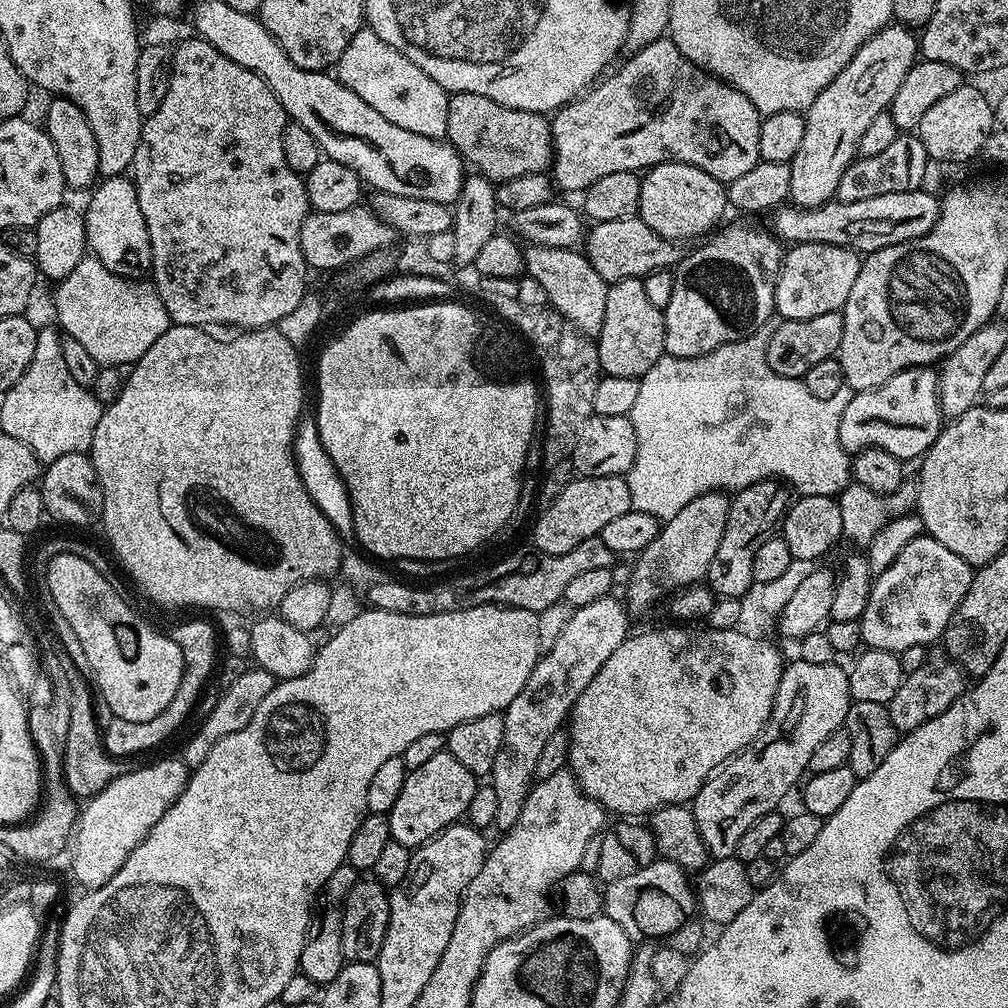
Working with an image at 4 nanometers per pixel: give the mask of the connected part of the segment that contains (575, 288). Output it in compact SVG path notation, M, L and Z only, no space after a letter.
M533 244L524 248L524 266L527 275L538 278L540 285L545 288L551 307L561 312L584 336L599 337L602 318L606 318L609 283L602 278L602 274L598 274L598 270L594 270L583 251Z

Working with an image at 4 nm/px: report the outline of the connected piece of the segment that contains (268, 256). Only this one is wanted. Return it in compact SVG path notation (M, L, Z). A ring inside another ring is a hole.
M199 38L191 39L192 40L182 41L178 46L175 45L172 53L170 90L166 90L166 98L163 100L162 106L158 106L158 110L154 110L154 114L150 114L143 123L141 123L138 150L134 150L134 162L130 169L130 179L132 183L135 184L136 193L138 194L138 206L142 210L142 218L146 218L146 230L150 234L150 250L152 251L150 280L157 294L160 296L161 301L164 303L172 324L185 324L186 326L194 326L195 328L203 328L205 330L211 329L213 327L211 324L229 324L230 327L236 328L232 330L251 330L254 328L276 326L279 325L282 318L286 318L286 314L290 314L290 310L294 310L294 306L298 306L298 302L302 302L302 298L309 291L308 275L310 275L310 269L308 263L304 261L302 242L300 241L302 222L307 218L310 211L306 186L304 185L305 177L299 172L290 170L290 166L286 166L286 154L282 154L282 134L284 133L286 117L284 115L282 102L278 102L274 90L270 90L270 86L266 86L266 82L258 74L246 70L246 66L238 66L238 62L230 62L230 58L226 58L226 54L222 54L217 48L210 46L210 42Z

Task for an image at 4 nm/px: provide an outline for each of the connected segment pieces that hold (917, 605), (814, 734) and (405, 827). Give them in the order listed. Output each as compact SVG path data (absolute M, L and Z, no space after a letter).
M927 534L914 538L886 570L872 581L872 593L858 621L860 639L868 648L900 653L910 646L932 646L948 629L954 610L970 590L971 564L946 550Z
M799 658L793 660L793 664L791 661L791 663L785 667L784 673L780 676L778 690L776 691L776 697L774 698L774 706L772 707L772 716L769 718L767 724L764 725L763 732L761 732L760 735L748 745L748 747L743 748L741 752L737 752L723 768L719 769L719 771L713 774L713 776L711 776L711 778L701 786L699 794L696 795L696 799L691 805L694 818L698 822L698 830L702 834L705 846L713 857L731 857L738 846L738 838L742 838L742 833L746 831L757 818L762 818L762 814L777 811L777 809L781 807L779 805L780 799L782 799L796 783L796 787L801 783L802 777L808 772L810 754L814 754L814 750L817 746L819 746L825 738L830 738L830 734L834 734L839 728L845 727L848 718L848 705L850 703L847 671L845 671L843 667L840 669L838 666L839 663L836 662L831 664L819 664L818 662L806 662Z
M446 750L434 754L430 762L409 771L402 794L398 794L398 802L394 802L392 809L386 813L392 839L409 850L433 840L438 833L457 823L467 813L470 798L474 798L477 787L478 777L466 770L458 758Z

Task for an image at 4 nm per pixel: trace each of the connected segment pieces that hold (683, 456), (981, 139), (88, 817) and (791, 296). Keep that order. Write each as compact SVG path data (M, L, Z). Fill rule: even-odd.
M775 319L767 320L762 326L758 326L758 330L754 334L733 344L716 348L713 352L707 352L705 356L678 358L665 354L660 357L658 362L654 362L654 366L650 366L646 375L639 377L638 399L634 401L634 410L631 414L634 434L638 438L638 450L634 458L634 466L626 474L630 486L630 502L635 511L645 512L663 522L674 518L674 514L678 514L678 510L682 510L682 506L686 506L686 502L694 502L694 498L698 498L698 494L749 488L754 482L773 478L779 478L783 483L795 489L800 496L831 496L847 487L850 483L850 456L844 451L842 442L838 438L838 422L842 422L842 410L846 410L846 406L850 406L850 398L854 395L853 389L845 386L842 390L836 391L831 398L814 398L814 394L810 394L810 390L806 390L803 379L795 380L774 374L774 370L770 370L770 366L764 361L764 345L770 342L776 326Z
M964 82L958 90L946 94L946 98L934 102L934 106L930 106L926 114L922 114L918 135L929 160L939 160L942 165L950 166L964 164L975 156L979 157L993 131L993 101L988 101L978 89L971 88L968 82Z
M183 759L160 760L157 764L148 764L145 768L134 769L133 772L132 769L125 771L123 776L110 782L110 786L106 786L106 790L93 796L81 807L74 837L76 853L72 856L72 872L76 875L77 882L81 884L81 889L91 890L106 886L106 882L110 882L110 878L114 878L114 874L118 874L122 862L126 862L126 858L144 841L146 834L158 823L162 814L166 814L170 805L180 797L182 790L188 784L189 775L190 769Z
M833 244L791 245L780 261L774 290L775 315L780 320L801 320L841 311L846 298L850 298L861 263L861 253L855 248Z

